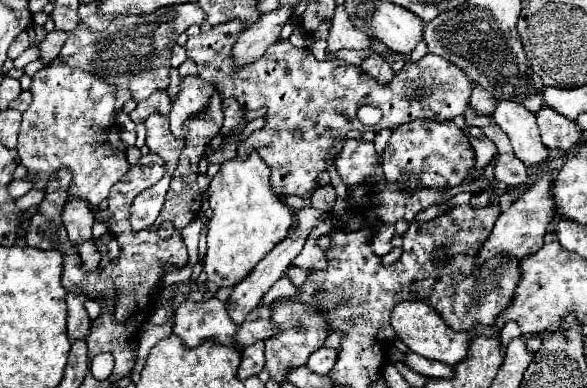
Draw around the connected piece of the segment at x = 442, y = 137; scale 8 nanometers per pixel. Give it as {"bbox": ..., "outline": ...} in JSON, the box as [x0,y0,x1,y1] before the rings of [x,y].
{"bbox":[382,119,474,189],"outline":[[[416,119],[408,125],[400,125],[392,131],[392,137],[382,155],[384,177],[396,183],[396,189],[406,189],[406,175],[418,179],[424,187],[454,187],[460,185],[468,171],[474,167],[474,149],[468,135],[452,121],[428,121]]]}

